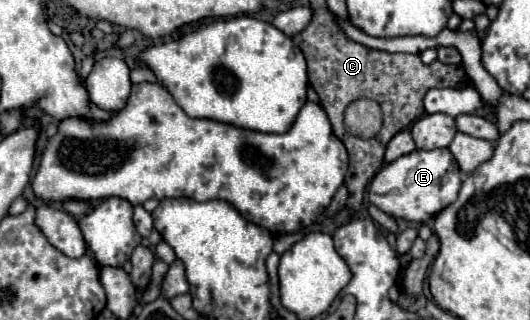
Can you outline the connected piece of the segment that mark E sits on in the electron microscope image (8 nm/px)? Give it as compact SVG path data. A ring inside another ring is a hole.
M448 148L414 150L412 154L404 154L396 162L390 162L376 172L376 176L370 182L368 200L370 204L378 206L382 212L394 218L430 224L434 216L440 210L444 210L444 206L456 200L460 184L462 184L460 170Z

